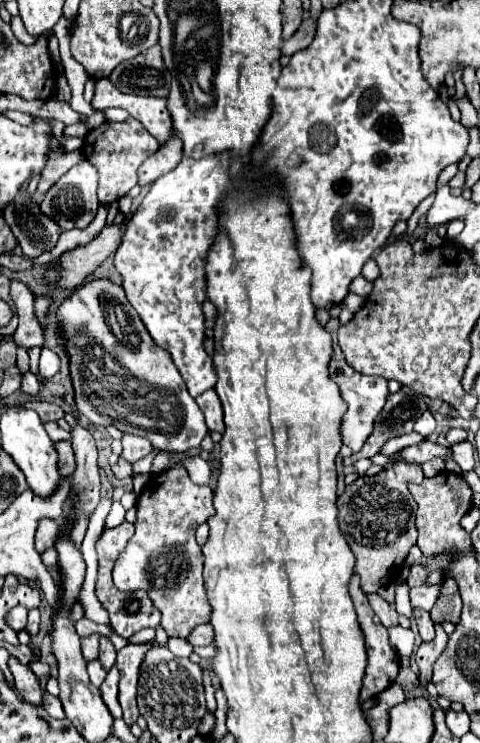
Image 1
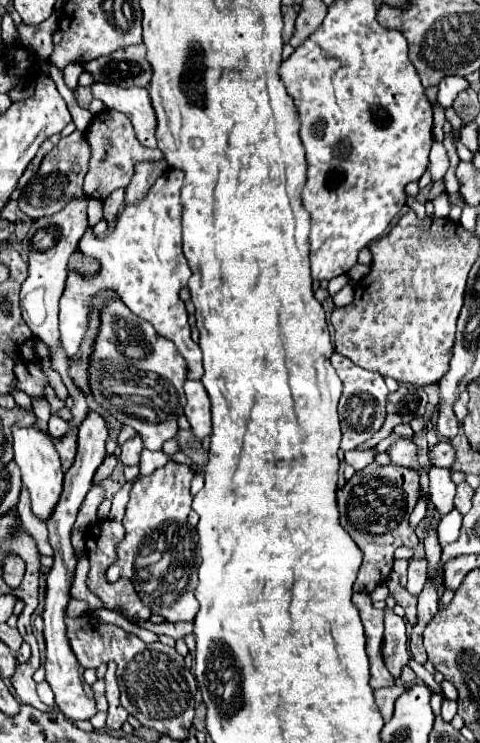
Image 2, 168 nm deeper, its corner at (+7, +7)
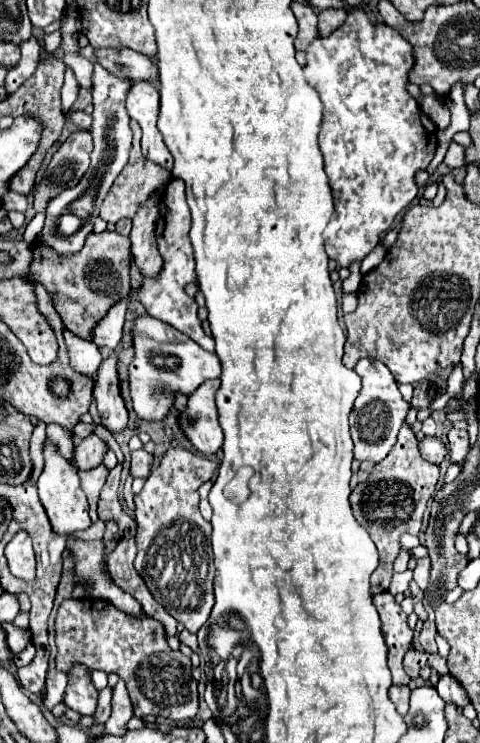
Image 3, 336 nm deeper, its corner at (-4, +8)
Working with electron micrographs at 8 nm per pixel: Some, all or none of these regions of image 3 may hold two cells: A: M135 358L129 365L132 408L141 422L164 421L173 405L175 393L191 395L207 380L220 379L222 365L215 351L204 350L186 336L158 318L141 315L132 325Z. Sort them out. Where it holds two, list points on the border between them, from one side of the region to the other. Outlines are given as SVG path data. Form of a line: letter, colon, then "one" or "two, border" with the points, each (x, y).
A: one

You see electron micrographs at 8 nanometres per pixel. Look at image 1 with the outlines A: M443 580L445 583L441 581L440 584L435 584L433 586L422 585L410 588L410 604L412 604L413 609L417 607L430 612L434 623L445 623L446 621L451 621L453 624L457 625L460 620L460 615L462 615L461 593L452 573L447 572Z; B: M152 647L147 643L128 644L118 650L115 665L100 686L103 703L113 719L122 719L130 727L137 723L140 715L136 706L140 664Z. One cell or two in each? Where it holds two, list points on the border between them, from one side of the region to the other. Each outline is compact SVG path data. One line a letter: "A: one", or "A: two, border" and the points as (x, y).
A: two, border (444, 583), (438, 597), (430, 611)
B: two, border (115, 665), (119, 675), (117, 699), (122, 718)

